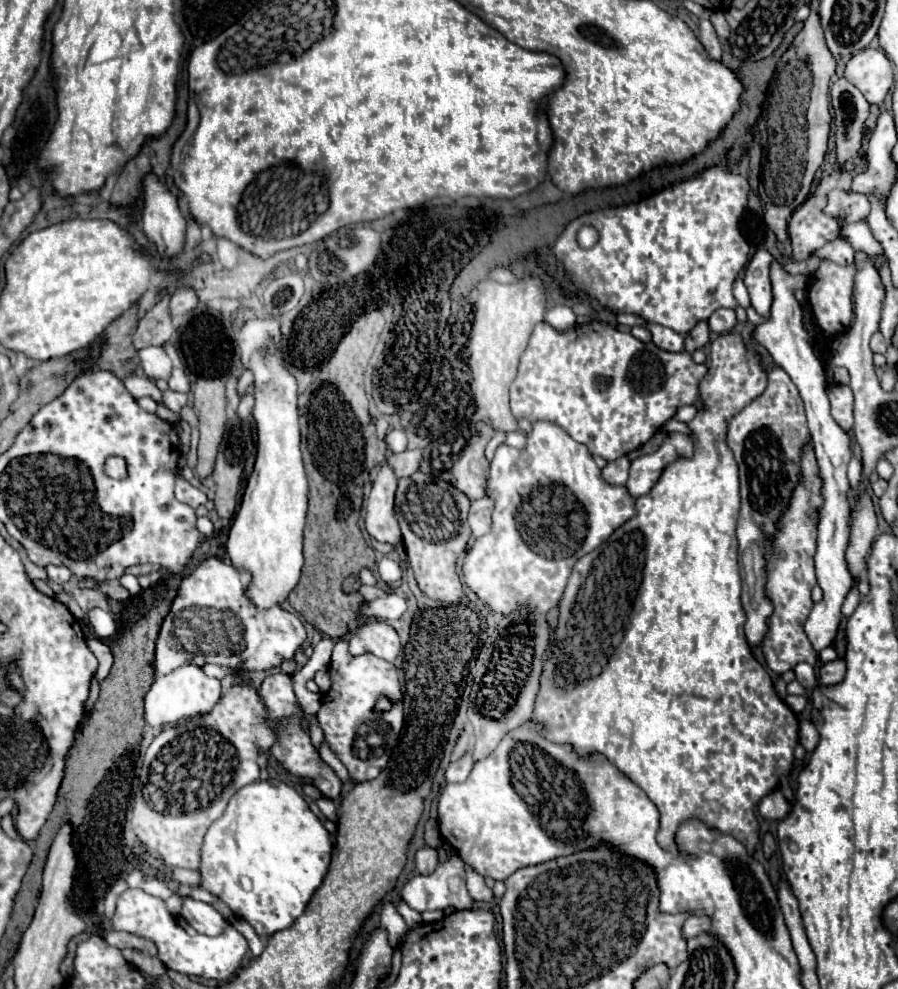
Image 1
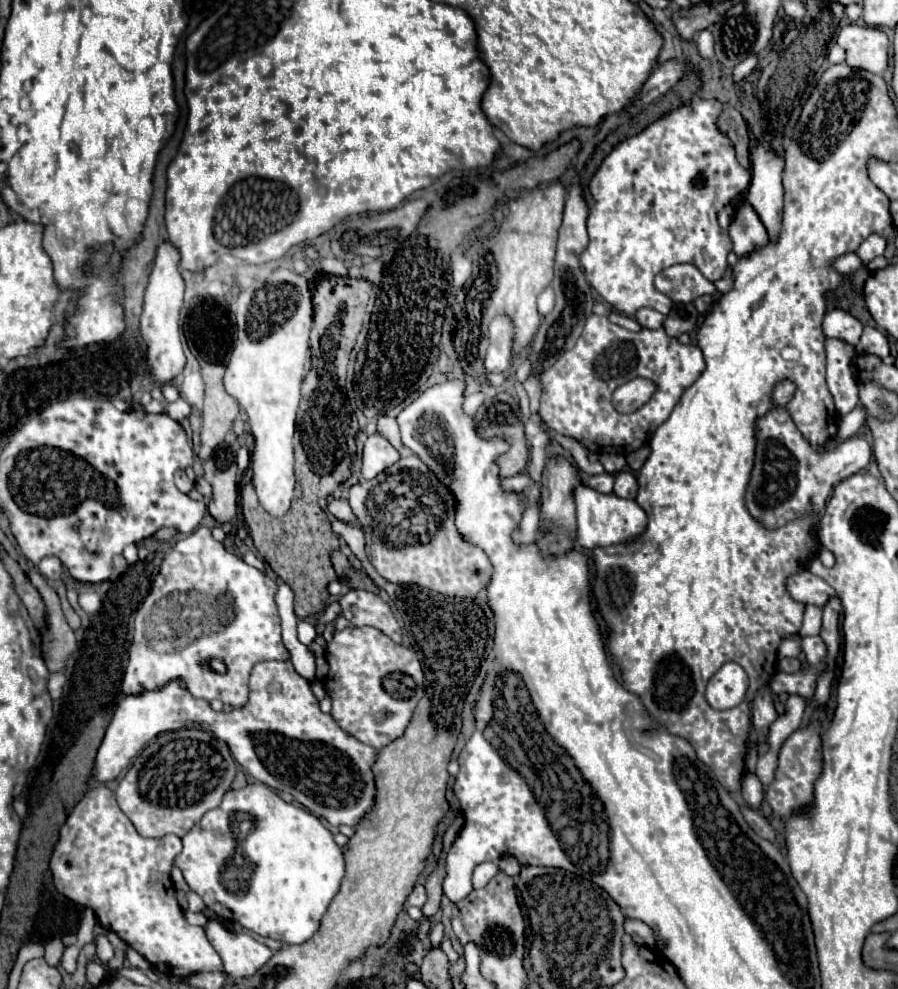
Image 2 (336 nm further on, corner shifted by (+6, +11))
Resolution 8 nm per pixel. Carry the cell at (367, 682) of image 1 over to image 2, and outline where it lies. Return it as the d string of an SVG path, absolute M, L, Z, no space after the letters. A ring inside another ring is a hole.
M346 627L342 631L334 631L332 641L326 647L326 661L330 665L330 673L324 687L332 699L330 715L340 729L374 749L382 749L398 739L410 723L418 695L412 699L394 699L384 691L382 679L390 673L406 673L416 681L420 691L422 667L414 649L394 643L388 635L374 627Z

